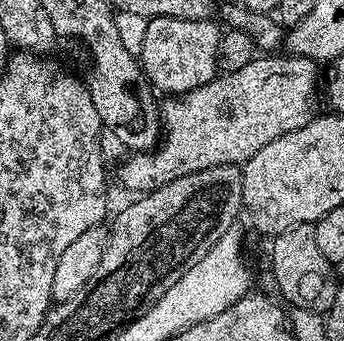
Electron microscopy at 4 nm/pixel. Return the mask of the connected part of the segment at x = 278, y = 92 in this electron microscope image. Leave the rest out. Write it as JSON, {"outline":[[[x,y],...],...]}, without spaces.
{"outline":[[[261,54],[243,70],[226,72],[213,77],[211,82],[185,92],[182,96],[169,96],[166,104],[160,105],[163,139],[152,152],[135,152],[121,164],[121,180],[133,191],[133,194],[154,192],[167,182],[175,182],[175,178],[183,178],[187,174],[195,174],[199,170],[207,170],[215,164],[236,164],[244,166],[267,142],[275,142],[275,138],[283,138],[291,130],[299,130],[299,126],[307,126],[311,122],[319,100],[319,80],[317,84],[318,61],[306,56],[292,54]]]}

